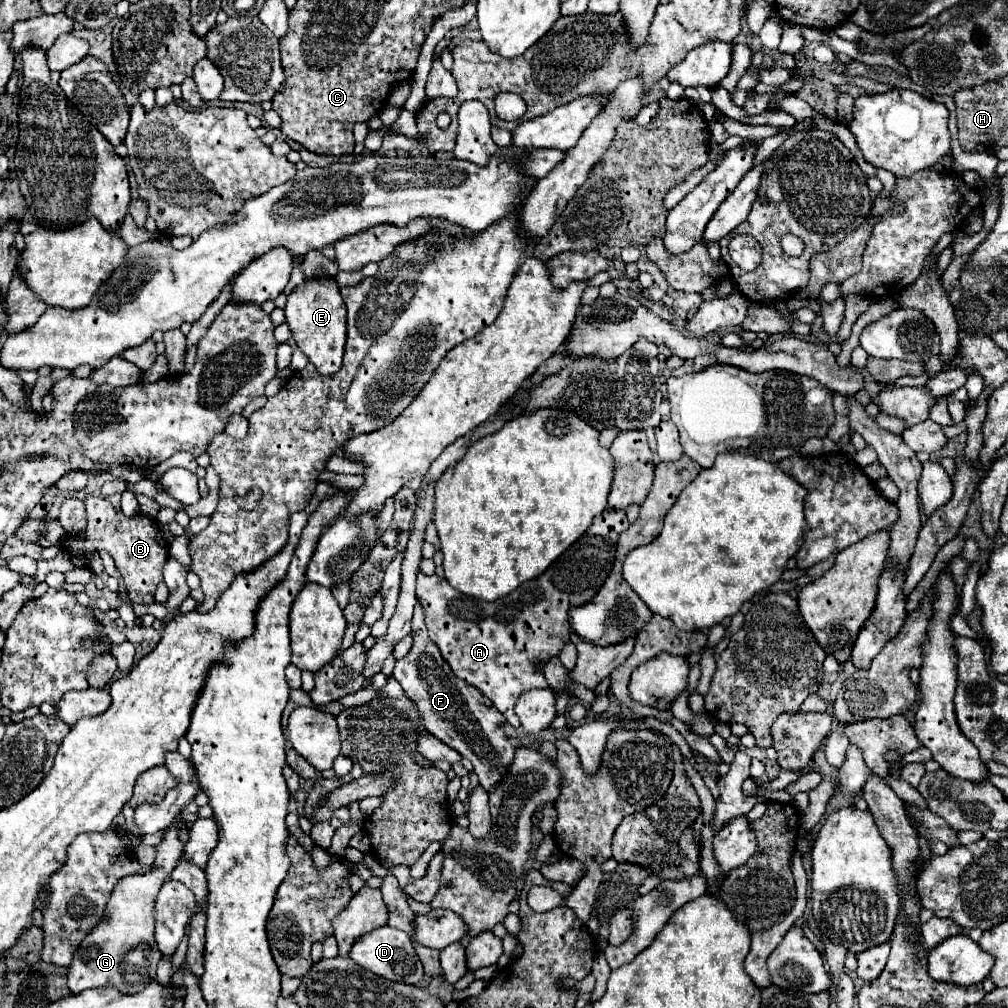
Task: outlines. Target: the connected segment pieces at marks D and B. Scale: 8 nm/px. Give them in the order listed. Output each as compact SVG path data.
M383 926L377 930L371 930L367 934L363 934L361 938L355 940L349 956L365 970L371 970L377 976L395 980L395 982L407 982L417 986L423 978L423 964L419 962L415 948L411 946L411 940L407 938L407 934L403 934L403 930L395 930L391 926Z
M87 496L85 508L87 508L87 520L89 520L87 530L77 536L67 536L63 542L65 550L71 552L71 556L91 556L95 554L95 550L107 550L125 580L127 596L133 602L151 604L157 584L163 582L161 568L169 554L167 552L169 544L165 536L161 534L159 524L147 516L127 518L123 512L115 512L109 500L97 498L97 496Z

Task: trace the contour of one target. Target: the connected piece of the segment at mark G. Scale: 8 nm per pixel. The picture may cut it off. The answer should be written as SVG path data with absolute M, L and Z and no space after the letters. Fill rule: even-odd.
M179 816L179 822L165 830L165 838L157 846L157 860L155 860L155 866L157 868L153 872L143 874L143 876L141 874L127 876L127 878L123 878L123 882L119 886L115 886L115 890L111 894L111 900L107 904L107 916L105 916L105 920L79 944L79 948L77 948L75 956L73 956L73 962L71 962L69 974L67 974L71 994L81 994L87 988L105 988L105 986L113 986L121 994L137 994L137 992L141 992L155 978L157 964L159 964L161 956L155 950L153 904L155 904L155 894L159 892L159 886L163 886L163 882L169 878L171 870L177 866L179 856L183 852L183 844L179 842L179 836L177 836L181 826L187 826L189 828L189 824L185 820L181 820L181 816Z

